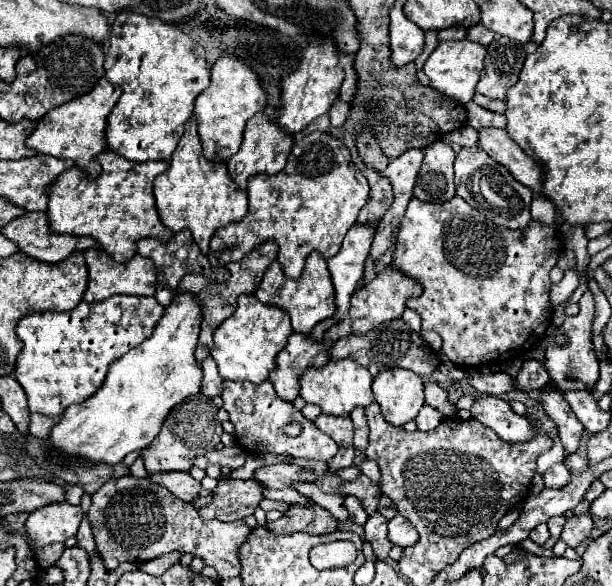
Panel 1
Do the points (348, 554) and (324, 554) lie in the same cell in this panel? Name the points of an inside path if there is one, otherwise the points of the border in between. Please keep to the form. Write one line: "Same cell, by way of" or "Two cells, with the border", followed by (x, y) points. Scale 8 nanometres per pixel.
Same cell, by way of (336, 555)

